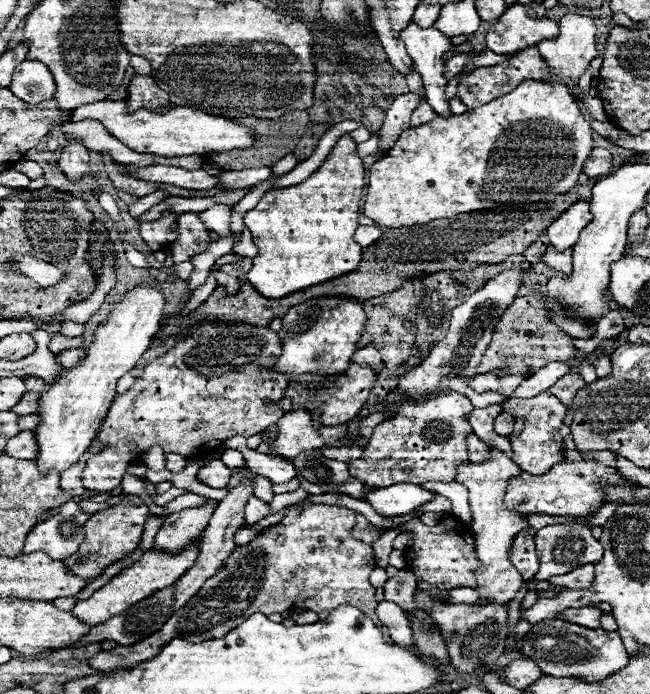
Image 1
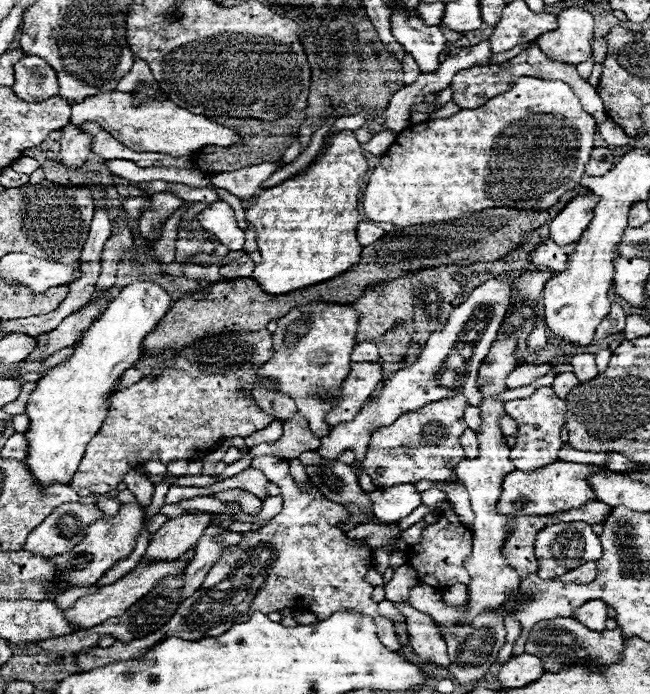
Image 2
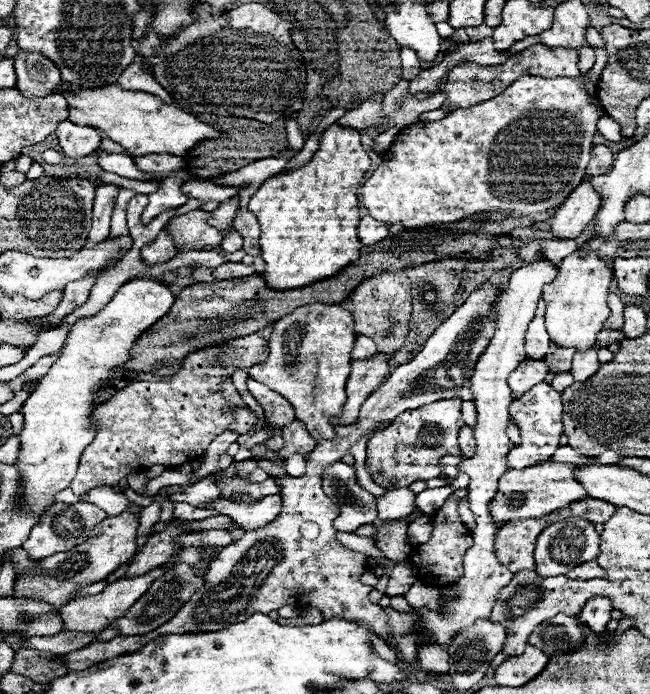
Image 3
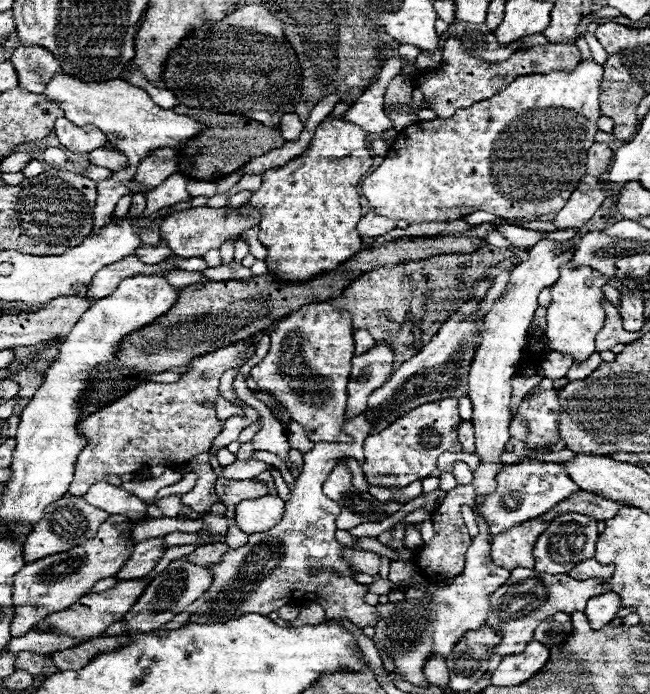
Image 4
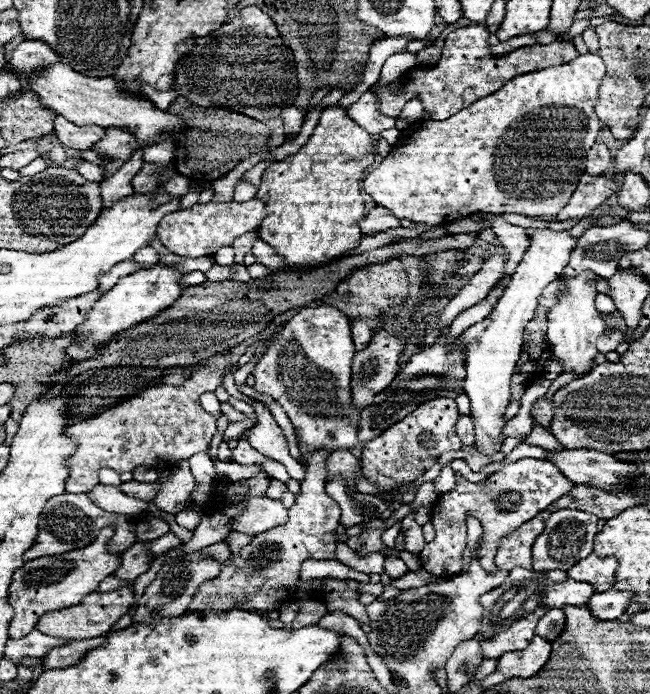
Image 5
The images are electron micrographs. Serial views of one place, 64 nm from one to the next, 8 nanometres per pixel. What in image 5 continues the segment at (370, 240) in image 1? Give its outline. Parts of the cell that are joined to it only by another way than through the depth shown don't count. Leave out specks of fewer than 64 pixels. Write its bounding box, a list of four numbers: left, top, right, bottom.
[360,208,400,234]

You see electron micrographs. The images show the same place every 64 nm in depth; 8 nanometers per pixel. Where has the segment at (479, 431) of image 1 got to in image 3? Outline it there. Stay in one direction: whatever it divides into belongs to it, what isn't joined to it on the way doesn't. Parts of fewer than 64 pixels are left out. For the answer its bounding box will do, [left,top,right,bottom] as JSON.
[462,400,476,428]

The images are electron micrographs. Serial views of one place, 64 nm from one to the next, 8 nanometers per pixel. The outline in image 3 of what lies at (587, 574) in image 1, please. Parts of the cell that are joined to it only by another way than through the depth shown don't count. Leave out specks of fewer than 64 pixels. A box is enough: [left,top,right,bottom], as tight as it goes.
[566,560,606,580]

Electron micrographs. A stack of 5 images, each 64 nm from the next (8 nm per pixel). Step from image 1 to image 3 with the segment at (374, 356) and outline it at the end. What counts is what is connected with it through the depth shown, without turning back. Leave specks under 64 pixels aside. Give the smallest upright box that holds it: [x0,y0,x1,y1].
[352,336,376,360]

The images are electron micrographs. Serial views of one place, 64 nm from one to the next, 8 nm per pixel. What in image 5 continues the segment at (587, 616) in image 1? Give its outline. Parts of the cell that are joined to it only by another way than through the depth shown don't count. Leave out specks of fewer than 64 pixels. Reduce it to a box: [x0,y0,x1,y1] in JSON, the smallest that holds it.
[588,590,632,620]

